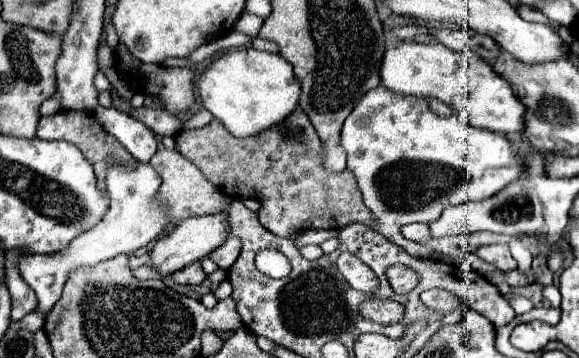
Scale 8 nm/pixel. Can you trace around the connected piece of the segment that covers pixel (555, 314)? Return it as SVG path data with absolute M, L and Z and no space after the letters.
M541 307L541 309L531 309L531 311L525 313L525 315L531 315L531 319L547 321L549 325L557 325L557 323L559 323L559 315L561 315L561 311L555 309L555 307Z

